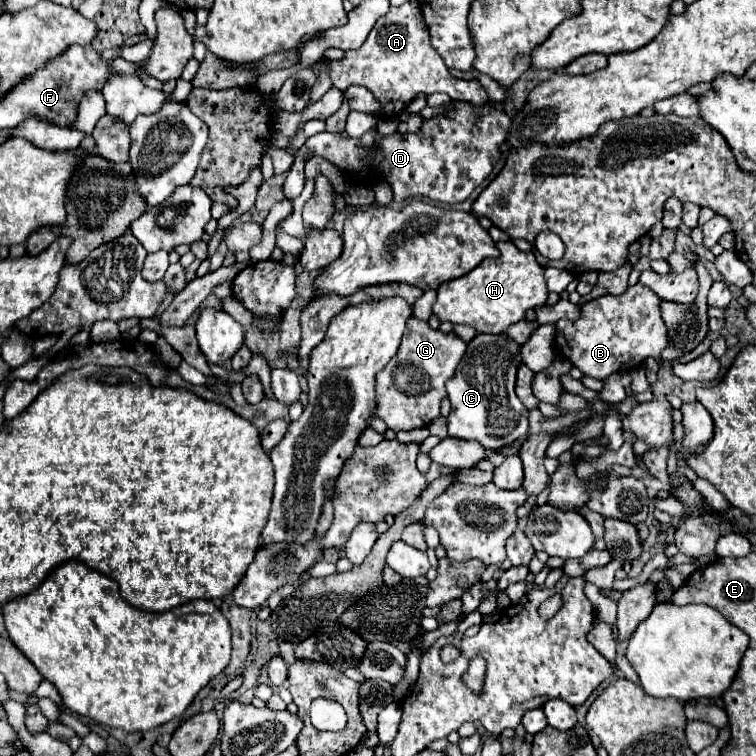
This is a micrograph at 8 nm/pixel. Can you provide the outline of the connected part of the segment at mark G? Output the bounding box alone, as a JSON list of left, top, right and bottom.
[377,316,465,432]

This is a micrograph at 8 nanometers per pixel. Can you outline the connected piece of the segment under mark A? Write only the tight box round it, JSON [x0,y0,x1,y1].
[327,2,489,118]

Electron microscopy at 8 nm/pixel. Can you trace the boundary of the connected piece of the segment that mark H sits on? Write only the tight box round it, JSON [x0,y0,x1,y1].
[433,240,547,334]

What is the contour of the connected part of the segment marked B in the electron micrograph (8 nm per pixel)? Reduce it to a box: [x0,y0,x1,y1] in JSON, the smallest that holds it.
[555,284,667,380]

